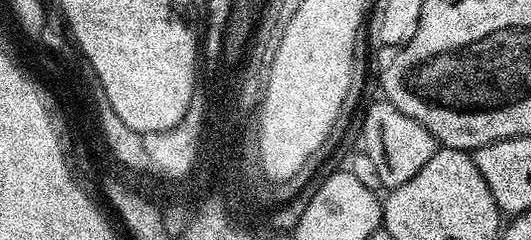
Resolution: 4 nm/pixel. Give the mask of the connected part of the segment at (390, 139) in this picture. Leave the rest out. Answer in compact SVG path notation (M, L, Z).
M373 101L368 104L366 125L362 136L363 154L374 160L378 169L378 177L382 177L382 188L391 189L398 185L406 185L430 157L438 149L436 139L414 117L406 117L393 103L387 101Z

